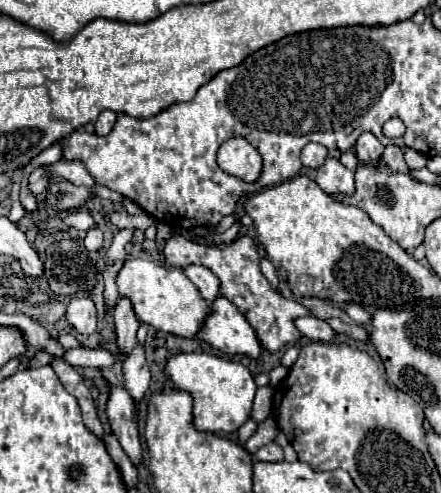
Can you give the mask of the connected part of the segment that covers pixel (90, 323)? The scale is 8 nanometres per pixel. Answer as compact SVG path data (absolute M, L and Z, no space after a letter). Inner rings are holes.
M75 296L67 304L67 322L79 332L79 334L93 334L97 328L97 310L91 300L91 296Z

